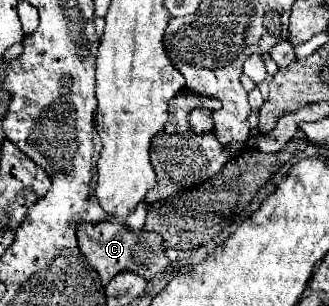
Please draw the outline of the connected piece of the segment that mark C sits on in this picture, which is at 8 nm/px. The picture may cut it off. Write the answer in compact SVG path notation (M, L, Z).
M105 220L99 224L79 224L77 240L81 252L87 256L89 264L99 272L103 284L109 284L109 280L123 270L137 272L143 278L151 280L155 274L163 272L169 266L165 250L161 248L163 240L159 234L147 230L129 230L119 220Z

